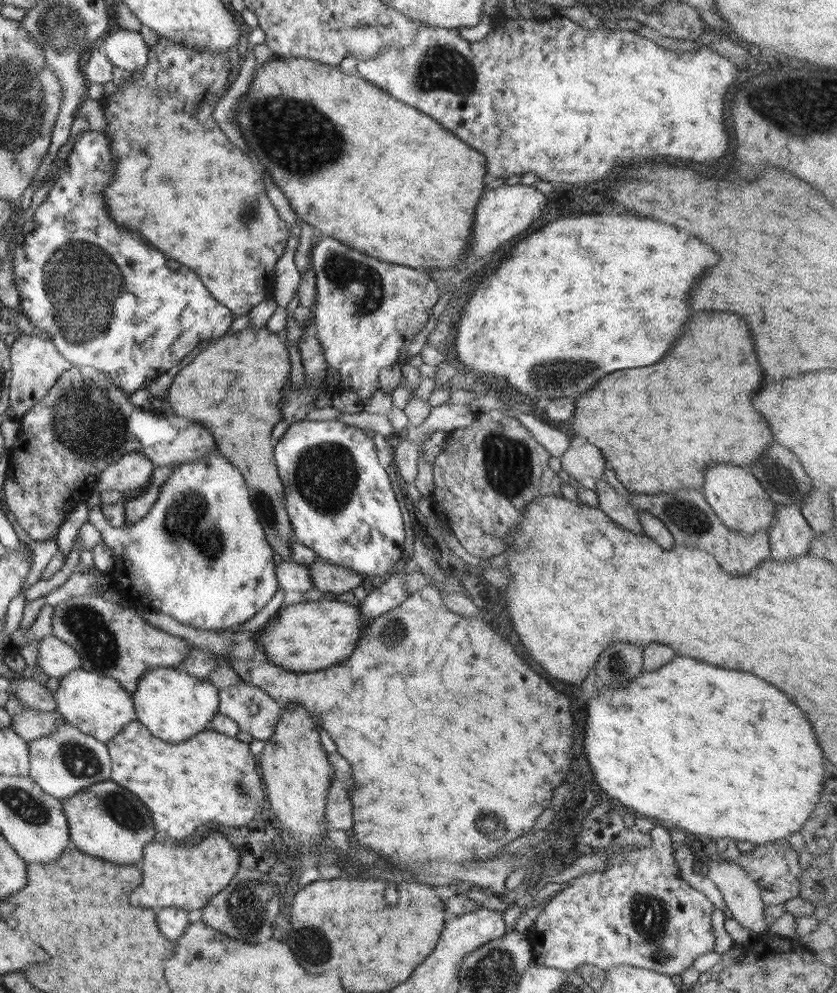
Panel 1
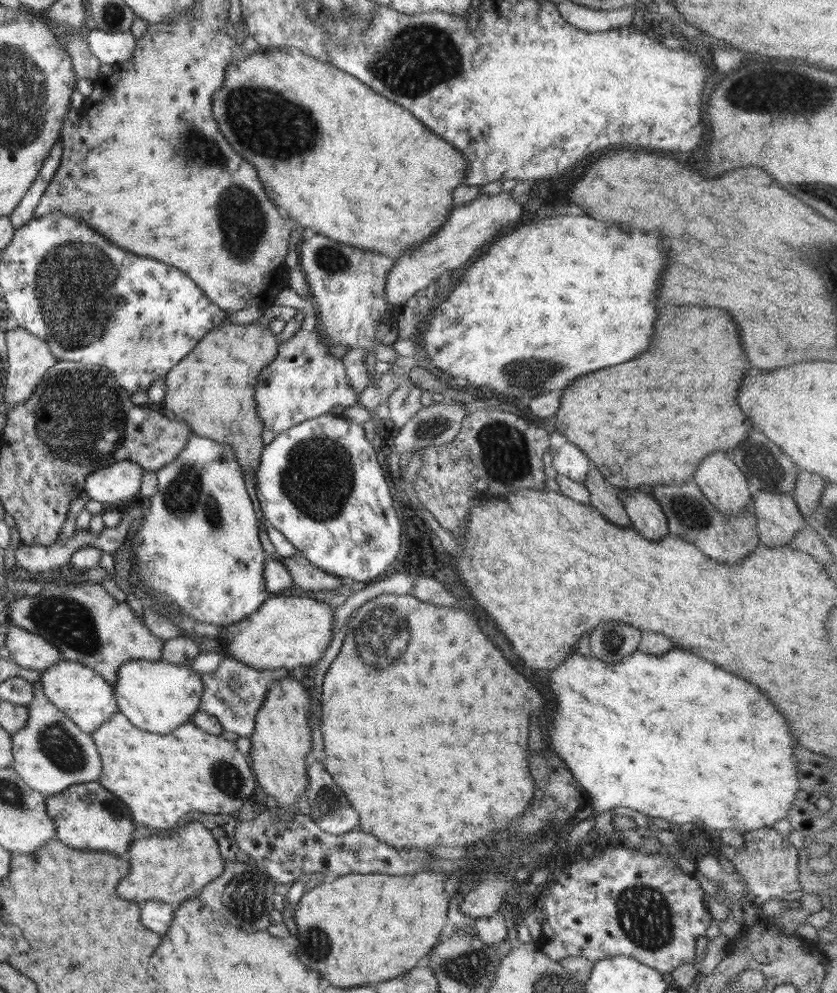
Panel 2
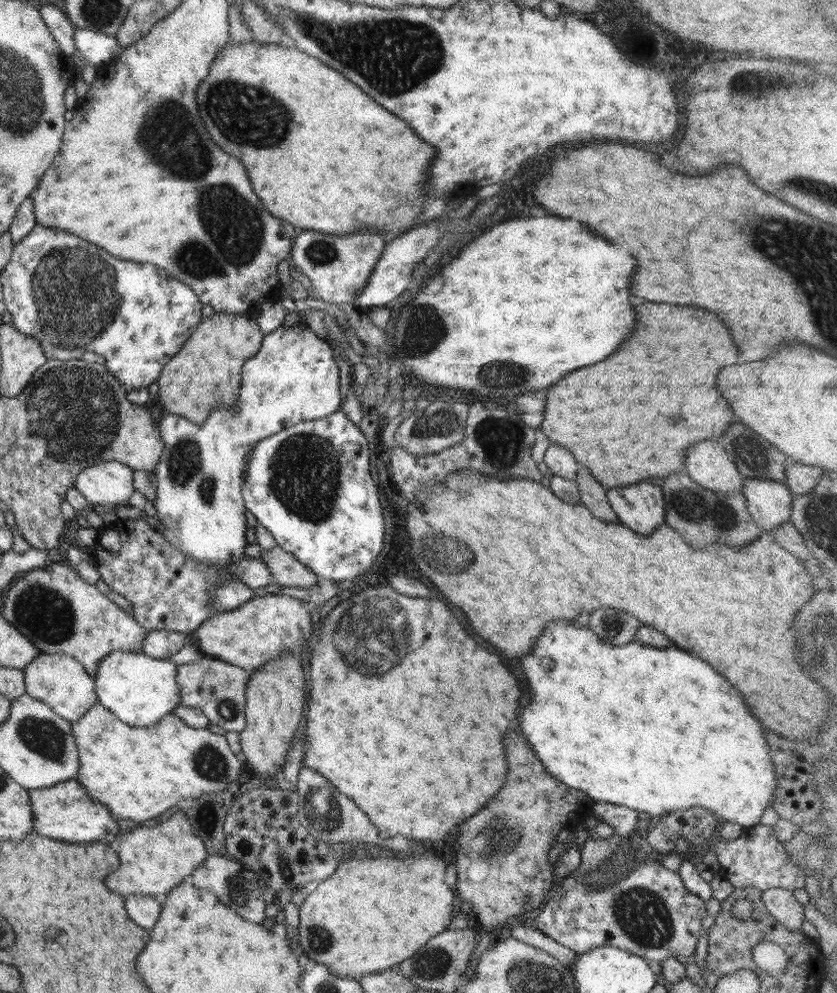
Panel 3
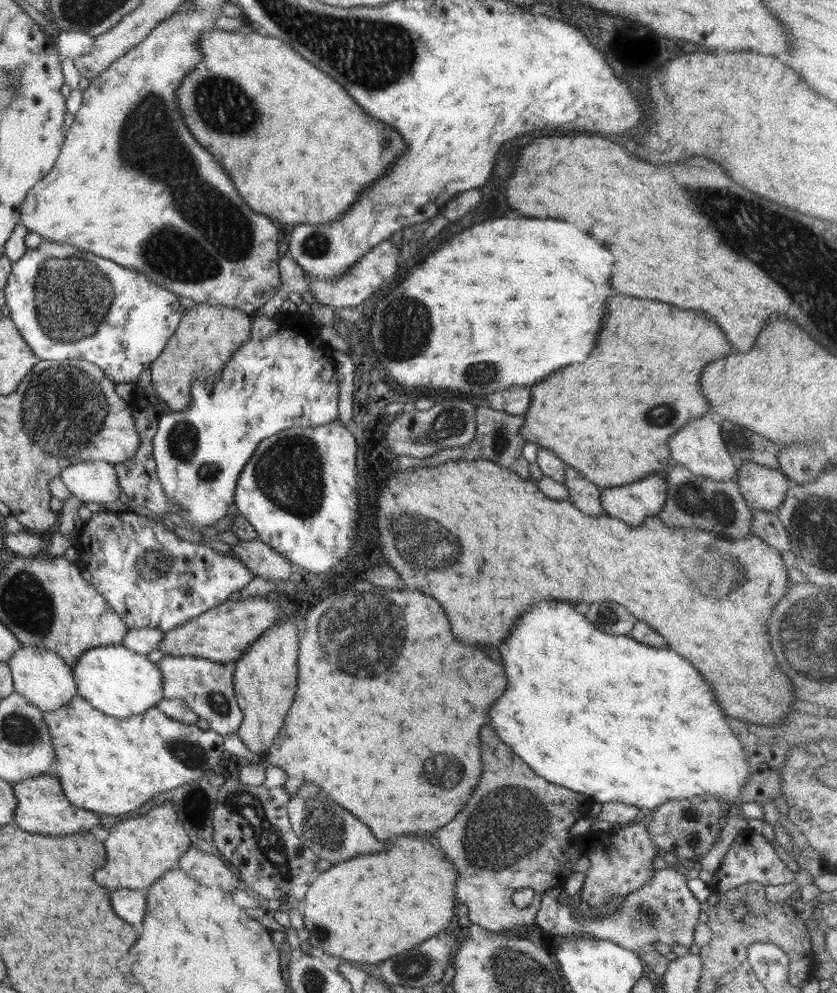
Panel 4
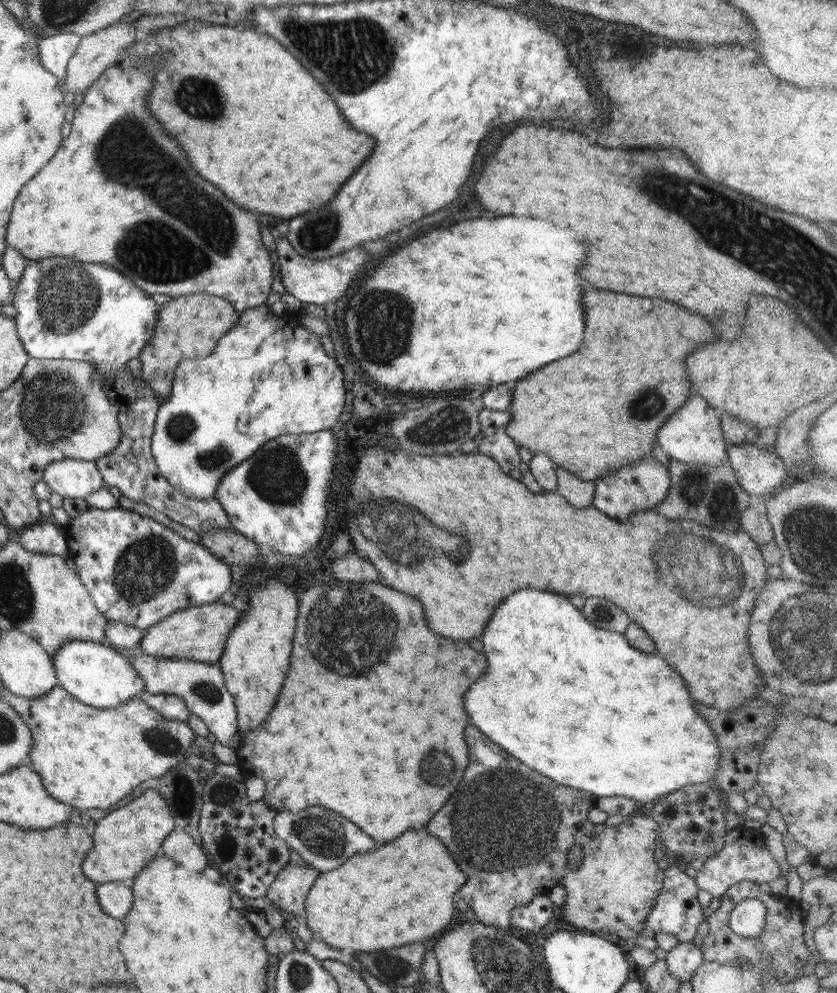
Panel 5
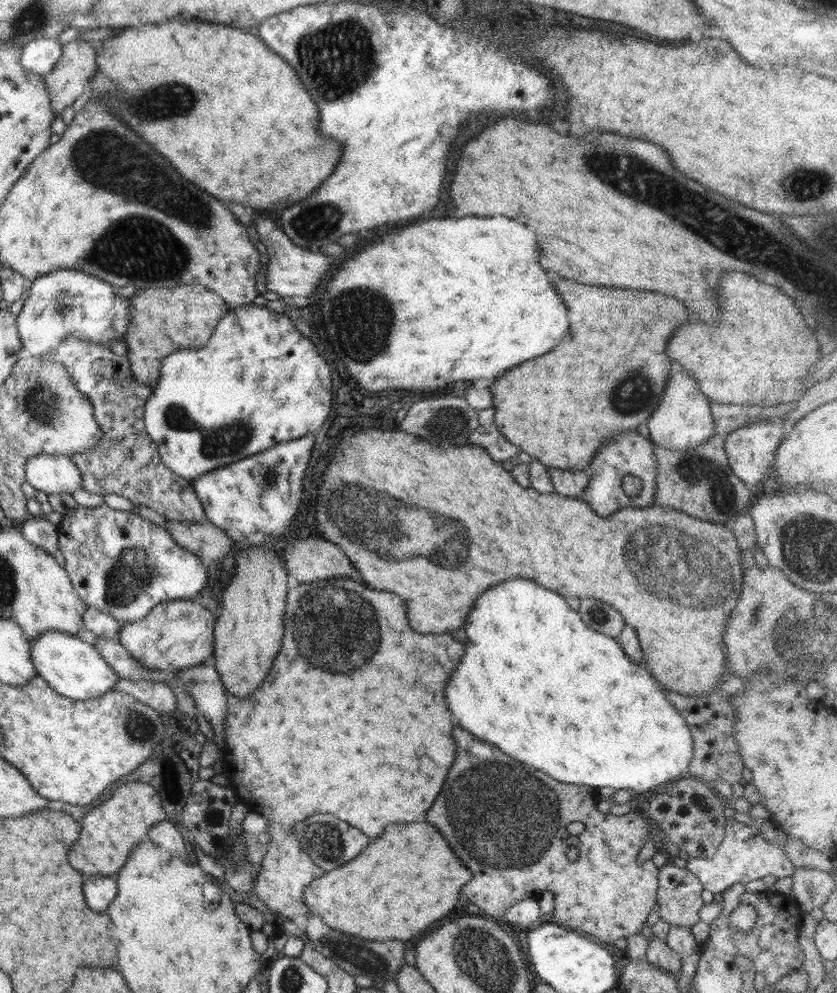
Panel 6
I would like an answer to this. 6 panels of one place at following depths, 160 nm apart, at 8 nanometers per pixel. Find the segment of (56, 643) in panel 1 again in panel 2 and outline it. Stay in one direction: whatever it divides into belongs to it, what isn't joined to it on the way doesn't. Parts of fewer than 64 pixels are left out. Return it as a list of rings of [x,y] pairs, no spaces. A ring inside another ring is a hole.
[[[16,625],[8,627],[5,647],[12,661],[24,669],[43,671],[64,660],[62,653],[51,642]]]

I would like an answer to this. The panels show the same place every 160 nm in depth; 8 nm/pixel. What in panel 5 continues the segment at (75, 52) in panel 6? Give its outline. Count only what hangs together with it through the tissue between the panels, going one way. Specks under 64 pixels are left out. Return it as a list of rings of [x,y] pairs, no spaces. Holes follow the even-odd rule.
[[[134,22],[117,23],[117,25],[97,30],[92,34],[81,37],[77,52],[67,64],[67,78],[61,86],[64,94],[85,92],[109,66],[114,66],[126,58],[126,48],[137,41]]]

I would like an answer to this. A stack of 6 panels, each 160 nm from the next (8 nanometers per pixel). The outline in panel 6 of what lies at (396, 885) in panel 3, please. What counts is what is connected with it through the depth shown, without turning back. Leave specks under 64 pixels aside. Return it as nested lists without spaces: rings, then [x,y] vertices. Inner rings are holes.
[[[388,824],[384,834],[374,838],[368,848],[348,864],[326,872],[304,889],[304,902],[310,914],[320,916],[330,927],[368,940],[410,940],[446,916],[458,902],[460,890],[472,872],[456,858],[442,834],[432,824]]]

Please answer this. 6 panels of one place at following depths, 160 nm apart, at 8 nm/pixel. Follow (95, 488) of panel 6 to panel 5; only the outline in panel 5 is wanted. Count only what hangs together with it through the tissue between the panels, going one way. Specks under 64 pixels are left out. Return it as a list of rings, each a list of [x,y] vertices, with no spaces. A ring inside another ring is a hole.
[[[119,368],[120,374],[104,374],[103,389],[108,398],[119,406],[118,424],[121,426],[121,439],[109,455],[95,460],[96,468],[103,476],[107,487],[116,486],[121,496],[126,496],[136,502],[144,502],[149,507],[164,512],[166,516],[180,523],[182,526],[194,530],[198,534],[212,532],[214,529],[226,529],[232,532],[232,525],[228,520],[227,512],[214,498],[198,500],[184,496],[183,492],[175,488],[161,475],[151,453],[151,438],[154,423],[161,399],[141,377],[135,375],[128,368]]]

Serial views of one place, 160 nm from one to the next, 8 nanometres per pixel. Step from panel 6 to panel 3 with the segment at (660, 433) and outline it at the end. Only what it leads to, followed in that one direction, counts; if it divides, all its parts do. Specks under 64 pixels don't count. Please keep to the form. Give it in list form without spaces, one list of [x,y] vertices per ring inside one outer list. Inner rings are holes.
[[[702,440],[686,452],[687,475],[712,492],[738,492],[743,479],[737,466],[716,440]]]

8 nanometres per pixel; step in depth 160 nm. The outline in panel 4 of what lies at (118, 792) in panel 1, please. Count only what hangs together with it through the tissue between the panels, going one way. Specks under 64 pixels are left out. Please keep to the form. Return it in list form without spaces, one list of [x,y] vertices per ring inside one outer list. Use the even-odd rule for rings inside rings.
[[[52,775],[35,776],[13,783],[17,807],[14,815],[15,825],[26,832],[39,835],[67,835],[100,827],[98,813],[74,806],[62,790],[59,778]]]

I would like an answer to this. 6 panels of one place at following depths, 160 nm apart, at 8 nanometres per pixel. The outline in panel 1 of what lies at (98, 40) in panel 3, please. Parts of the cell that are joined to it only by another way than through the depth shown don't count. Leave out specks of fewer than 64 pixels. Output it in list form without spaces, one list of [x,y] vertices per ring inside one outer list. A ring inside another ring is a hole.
[[[115,28],[99,44],[102,53],[115,67],[140,74],[148,66],[150,48],[138,31]]]

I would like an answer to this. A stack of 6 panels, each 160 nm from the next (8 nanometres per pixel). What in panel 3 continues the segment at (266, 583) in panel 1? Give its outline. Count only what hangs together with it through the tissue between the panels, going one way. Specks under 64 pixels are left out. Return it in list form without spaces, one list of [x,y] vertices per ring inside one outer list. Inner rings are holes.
[[[306,324],[292,327],[285,325],[263,336],[260,350],[244,361],[241,370],[240,392],[233,409],[216,405],[204,421],[197,425],[183,416],[164,413],[159,419],[159,431],[164,441],[164,450],[154,470],[156,498],[153,505],[157,510],[154,516],[162,520],[165,530],[160,534],[168,540],[170,546],[176,547],[184,556],[206,564],[218,566],[225,574],[223,580],[212,589],[211,607],[214,613],[231,611],[255,597],[252,589],[241,580],[231,576],[227,568],[234,566],[244,558],[247,547],[246,517],[241,488],[245,478],[244,465],[247,454],[251,452],[259,440],[272,436],[289,426],[307,421],[326,418],[340,410],[342,396],[340,395],[339,369],[333,357],[333,348],[320,338]]]

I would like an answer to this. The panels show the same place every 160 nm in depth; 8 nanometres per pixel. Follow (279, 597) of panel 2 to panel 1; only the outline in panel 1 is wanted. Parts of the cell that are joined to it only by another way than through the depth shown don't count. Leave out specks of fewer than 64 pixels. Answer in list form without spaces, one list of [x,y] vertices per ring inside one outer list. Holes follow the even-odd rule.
[[[304,601],[280,609],[261,630],[259,644],[268,662],[294,672],[314,672],[346,662],[369,622],[349,602]]]

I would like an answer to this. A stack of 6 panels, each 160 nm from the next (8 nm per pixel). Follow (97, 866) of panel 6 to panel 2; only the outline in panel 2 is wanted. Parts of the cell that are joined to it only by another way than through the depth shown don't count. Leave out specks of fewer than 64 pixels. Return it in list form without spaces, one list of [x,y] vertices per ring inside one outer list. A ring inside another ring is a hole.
[[[187,822],[164,838],[142,834],[129,844],[128,854],[130,874],[118,882],[116,892],[118,896],[134,902],[161,900],[169,905],[181,903],[188,897],[198,895],[205,884],[220,876],[225,865],[212,832],[199,822]]]

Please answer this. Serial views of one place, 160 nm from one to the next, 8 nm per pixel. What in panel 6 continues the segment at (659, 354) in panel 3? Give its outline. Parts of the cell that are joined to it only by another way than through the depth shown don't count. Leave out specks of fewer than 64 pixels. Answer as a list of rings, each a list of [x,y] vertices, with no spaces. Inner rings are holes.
[[[554,280],[554,288],[558,292],[558,296],[564,300],[564,306],[566,310],[570,310],[570,330],[568,334],[562,338],[562,342],[546,352],[544,356],[538,356],[538,358],[532,358],[532,360],[526,360],[522,364],[518,364],[516,368],[510,368],[508,372],[504,372],[504,376],[494,379],[490,386],[491,393],[493,394],[493,408],[495,409],[495,425],[497,429],[501,431],[502,436],[506,436],[506,440],[510,440],[512,444],[516,444],[519,450],[526,452],[533,458],[537,458],[542,464],[547,467],[559,468],[562,470],[588,470],[589,462],[591,458],[596,454],[596,451],[604,444],[604,440],[608,436],[612,436],[614,432],[618,433],[620,430],[633,430],[648,418],[657,407],[660,402],[661,394],[663,393],[665,384],[671,375],[672,366],[674,366],[674,360],[666,356],[666,344],[668,344],[668,338],[672,336],[672,332],[686,320],[688,320],[688,310],[684,308],[682,302],[670,298],[670,296],[662,296],[662,294],[656,294],[656,292],[646,292],[646,290],[622,290],[622,288],[608,288],[608,286],[590,286],[590,284],[578,284],[578,282],[572,282],[572,280]],[[616,342],[616,344],[614,344]],[[610,350],[614,350],[614,356],[612,356],[612,362],[610,362]],[[622,374],[624,374],[624,404],[622,404]],[[520,404],[524,408],[520,408]],[[524,422],[524,426],[522,426]],[[516,430],[522,430],[522,432],[516,432]]]

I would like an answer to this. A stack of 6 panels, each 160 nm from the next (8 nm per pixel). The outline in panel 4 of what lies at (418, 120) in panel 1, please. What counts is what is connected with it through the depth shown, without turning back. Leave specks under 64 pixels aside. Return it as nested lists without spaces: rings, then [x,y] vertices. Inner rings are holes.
[[[212,29],[203,32],[199,36],[199,42],[200,53],[204,55],[204,58],[182,80],[180,88],[176,90],[176,102],[178,102],[178,108],[184,116],[188,130],[194,134],[194,138],[206,150],[212,152],[212,156],[216,156],[216,162],[220,162],[226,168],[226,172],[232,176],[234,186],[240,192],[242,200],[254,212],[260,212],[260,214],[276,218],[284,224],[293,225],[324,224],[336,221],[354,204],[356,196],[360,192],[364,192],[364,188],[368,188],[368,184],[372,184],[380,176],[384,176],[384,172],[392,166],[392,162],[399,157],[398,154],[405,149],[402,135],[395,128],[368,115],[349,94],[344,92],[344,88],[340,88],[340,84],[336,84],[334,80],[324,76],[326,73],[318,70],[316,66],[312,66],[308,60],[279,38],[268,36],[259,29],[254,29],[250,33]]]

